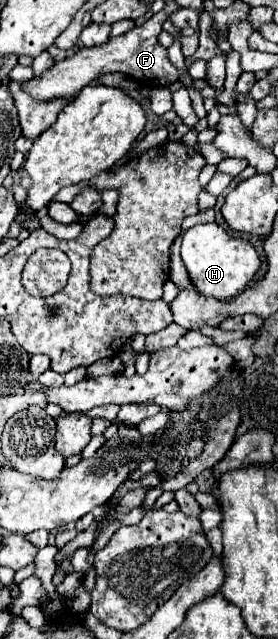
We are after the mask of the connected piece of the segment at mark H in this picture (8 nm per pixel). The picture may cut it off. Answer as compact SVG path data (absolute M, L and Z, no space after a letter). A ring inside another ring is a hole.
M204 223L190 227L182 237L182 261L190 273L190 279L198 293L210 295L216 299L234 299L246 289L260 269L260 257L254 245L240 237L232 235L218 223Z

